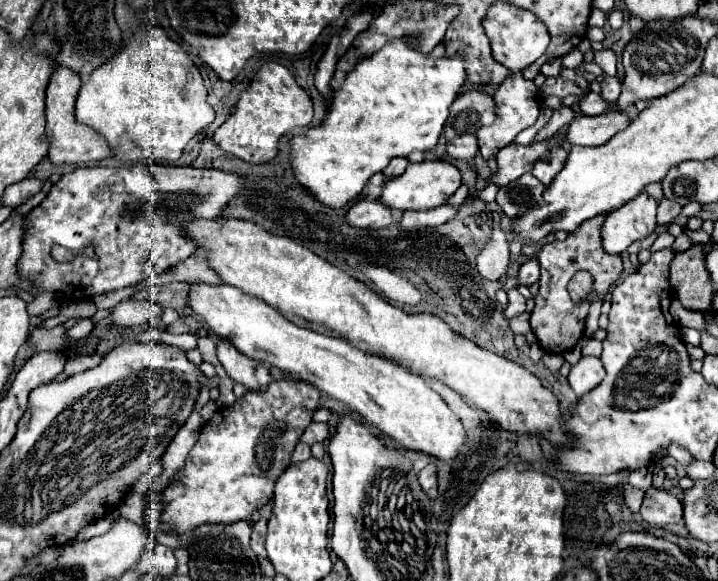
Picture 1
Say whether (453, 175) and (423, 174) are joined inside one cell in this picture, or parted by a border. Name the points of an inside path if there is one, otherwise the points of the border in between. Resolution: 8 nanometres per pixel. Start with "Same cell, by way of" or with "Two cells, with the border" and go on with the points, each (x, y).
Same cell, by way of (424, 173)

